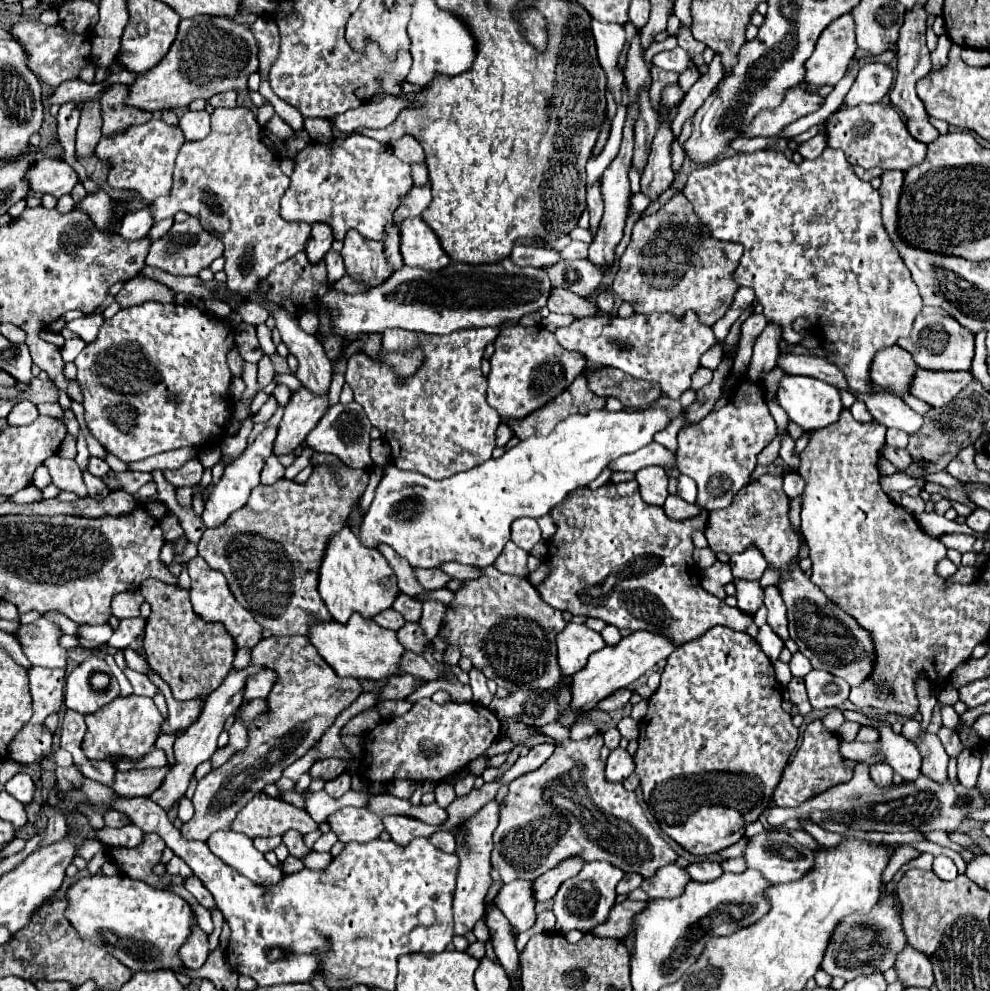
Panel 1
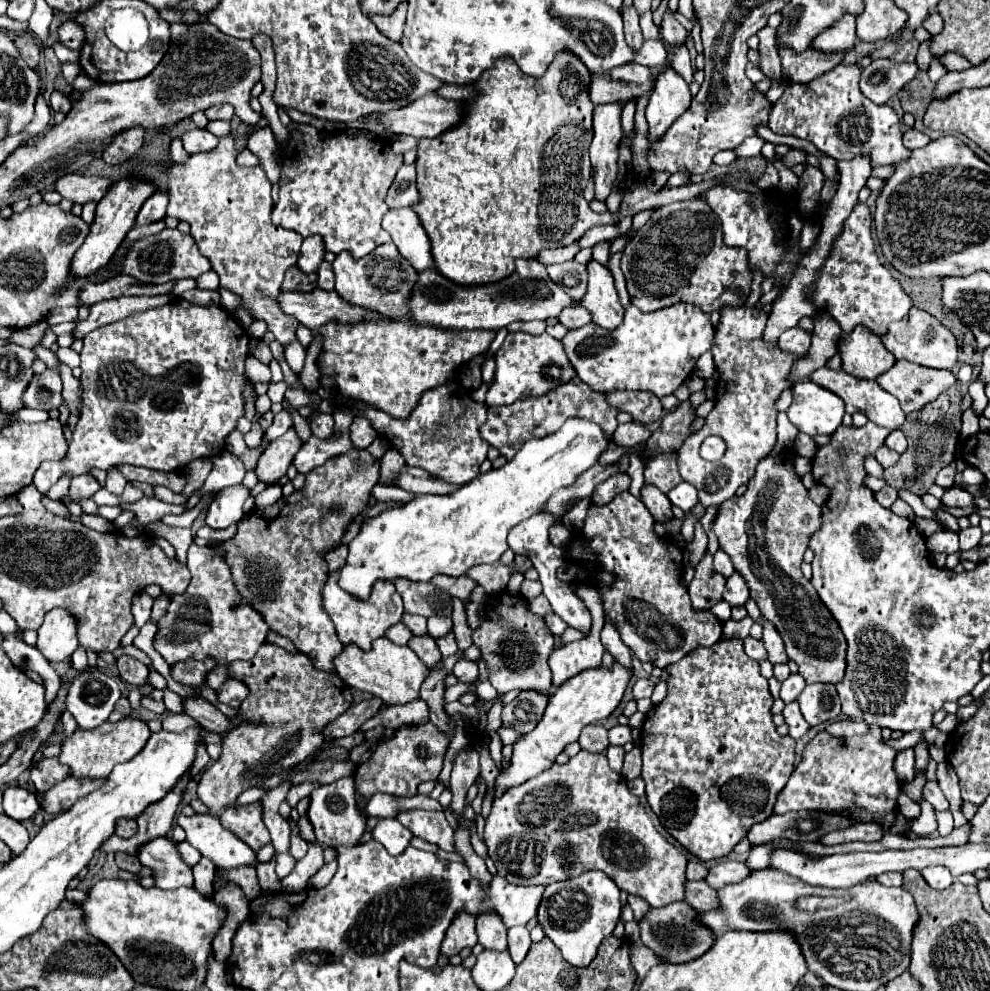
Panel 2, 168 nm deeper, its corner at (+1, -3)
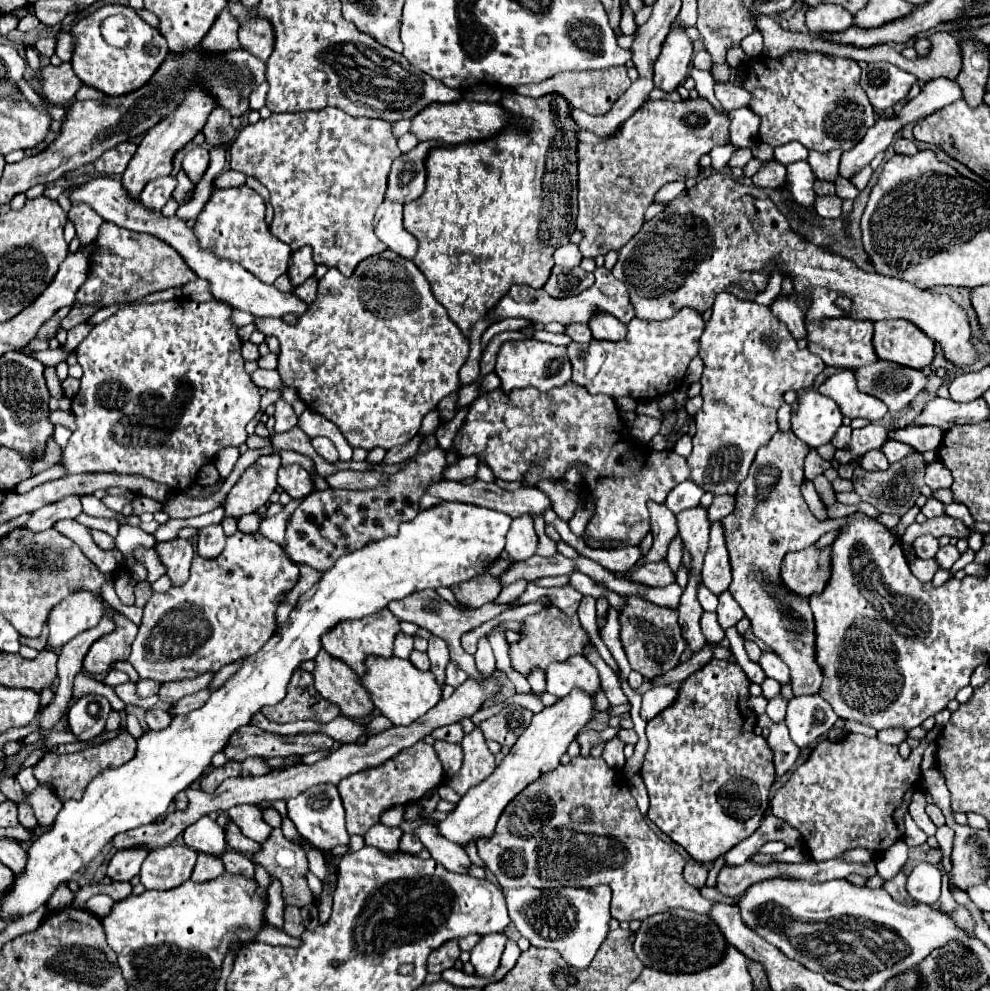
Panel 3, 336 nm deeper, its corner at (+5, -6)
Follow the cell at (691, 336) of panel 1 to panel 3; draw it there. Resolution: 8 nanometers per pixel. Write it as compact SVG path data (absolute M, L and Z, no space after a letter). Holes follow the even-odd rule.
M684 307L668 321L644 321L632 319L628 323L628 335L624 341L592 341L570 343L568 357L572 361L572 381L584 387L588 393L604 393L610 397L632 399L656 399L666 391L674 391L684 379L688 363L698 355L700 335L704 331L702 315Z

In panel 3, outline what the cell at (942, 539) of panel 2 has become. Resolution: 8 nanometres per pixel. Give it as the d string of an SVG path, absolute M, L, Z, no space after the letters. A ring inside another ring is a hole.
M922 535L922 537L916 537L914 543L914 553L918 559L932 559L938 551L938 539L934 539L932 535Z

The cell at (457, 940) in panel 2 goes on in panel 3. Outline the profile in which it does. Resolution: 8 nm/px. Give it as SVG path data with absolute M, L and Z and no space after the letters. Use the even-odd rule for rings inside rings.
M450 941L450 943L444 943L442 947L434 949L428 957L428 973L442 973L444 969L450 969L454 967L456 959L460 957L460 947L456 941Z

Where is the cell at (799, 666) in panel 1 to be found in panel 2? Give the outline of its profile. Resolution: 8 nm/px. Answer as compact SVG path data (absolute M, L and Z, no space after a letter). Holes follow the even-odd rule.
M796 672L796 674L790 674L784 682L782 682L782 690L780 690L780 698L784 702L792 702L798 698L798 694L802 692L802 688L806 686L804 678Z

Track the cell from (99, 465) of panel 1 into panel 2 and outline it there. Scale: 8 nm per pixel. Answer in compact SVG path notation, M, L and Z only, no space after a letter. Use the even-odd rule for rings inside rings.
M82 474L82 476L76 476L72 480L72 486L70 486L70 492L68 496L78 502L80 498L90 498L94 492L100 490L100 484L98 480L92 476L92 474Z

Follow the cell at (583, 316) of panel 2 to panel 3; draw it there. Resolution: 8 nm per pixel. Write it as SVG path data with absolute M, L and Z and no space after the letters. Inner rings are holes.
M574 323L574 325L568 325L566 327L566 333L572 337L572 341L576 341L576 343L590 343L592 341L592 333L590 333L590 327L588 325L578 325L578 323Z

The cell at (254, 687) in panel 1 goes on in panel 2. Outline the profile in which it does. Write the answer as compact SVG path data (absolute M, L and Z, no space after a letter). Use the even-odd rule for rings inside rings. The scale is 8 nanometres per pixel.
M230 678L220 690L218 690L218 700L230 708L240 708L240 704L248 698L250 688L242 680Z

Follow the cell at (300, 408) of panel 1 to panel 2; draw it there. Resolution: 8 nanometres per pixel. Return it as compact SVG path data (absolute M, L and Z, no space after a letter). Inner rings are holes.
M290 428L286 434L276 438L274 442L270 442L268 448L262 452L258 466L256 466L258 480L270 484L270 482L276 482L282 476L286 476L286 470L292 464L292 460L300 448L302 448L302 440L298 438L294 428Z

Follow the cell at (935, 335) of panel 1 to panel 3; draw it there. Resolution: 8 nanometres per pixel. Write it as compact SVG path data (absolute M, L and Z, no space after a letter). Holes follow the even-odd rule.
M904 319L874 323L874 351L878 359L904 367L926 367L934 359L934 341Z

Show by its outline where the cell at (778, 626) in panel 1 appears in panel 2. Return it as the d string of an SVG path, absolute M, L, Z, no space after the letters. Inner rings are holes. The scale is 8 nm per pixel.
M762 616L762 626L764 626L764 636L762 636L762 640L764 640L764 644L766 644L766 650L768 650L768 660L772 662L772 664L776 664L776 662L788 662L788 656L786 656L786 648L784 648L784 642L782 642L782 636L778 634L778 630L774 628L774 624L770 622L770 620L766 620L764 616Z

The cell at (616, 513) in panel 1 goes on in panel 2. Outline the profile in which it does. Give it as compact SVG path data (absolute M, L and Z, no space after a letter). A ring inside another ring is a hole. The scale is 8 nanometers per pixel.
M622 492L614 496L604 506L590 504L588 514L584 520L582 530L572 532L572 542L578 542L586 548L590 548L592 560L574 560L570 558L568 564L576 566L578 574L576 580L590 582L594 588L600 590L602 606L604 606L604 622L610 622L616 626L622 642L634 650L634 654L646 662L654 662L658 668L666 668L668 664L678 662L682 656L686 656L690 650L698 646L712 646L722 636L722 620L714 616L710 610L694 610L688 590L682 582L684 574L684 550L676 546L672 540L662 538L654 532L654 518L648 512L648 508L630 492ZM608 572L614 576L612 584L604 584L600 580L600 574Z

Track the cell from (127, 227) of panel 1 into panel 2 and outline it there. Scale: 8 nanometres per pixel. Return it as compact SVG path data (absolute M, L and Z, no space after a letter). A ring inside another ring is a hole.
M156 192L140 208L140 212L136 216L136 226L146 226L152 222L158 222L164 216L166 216L166 192Z

